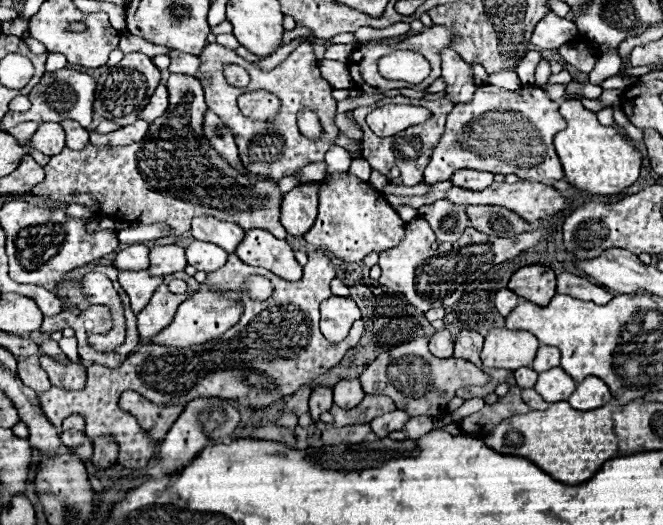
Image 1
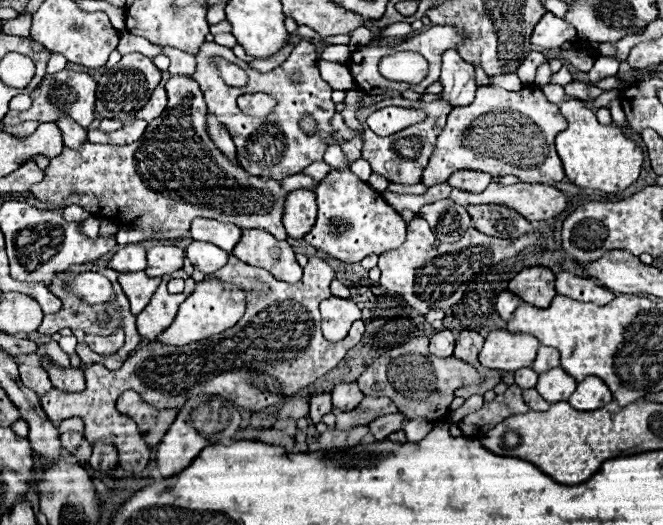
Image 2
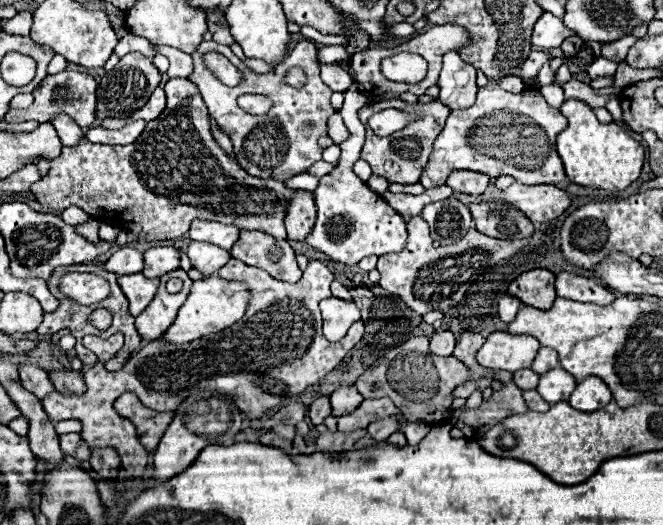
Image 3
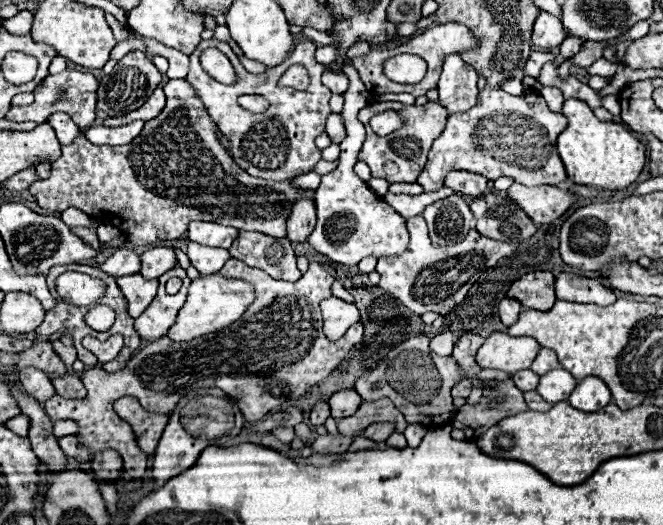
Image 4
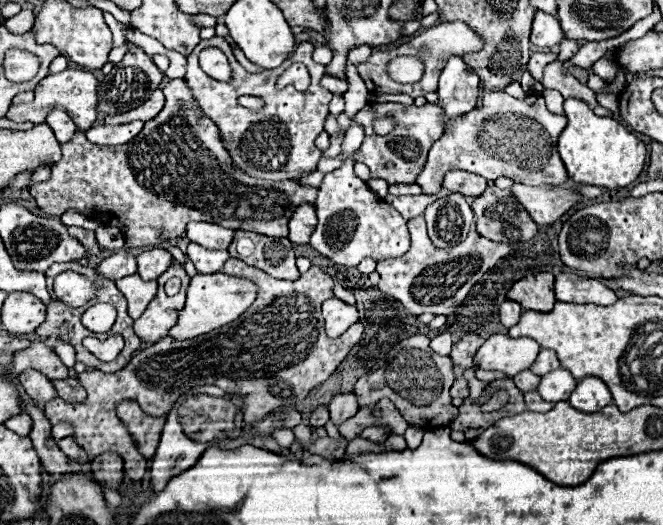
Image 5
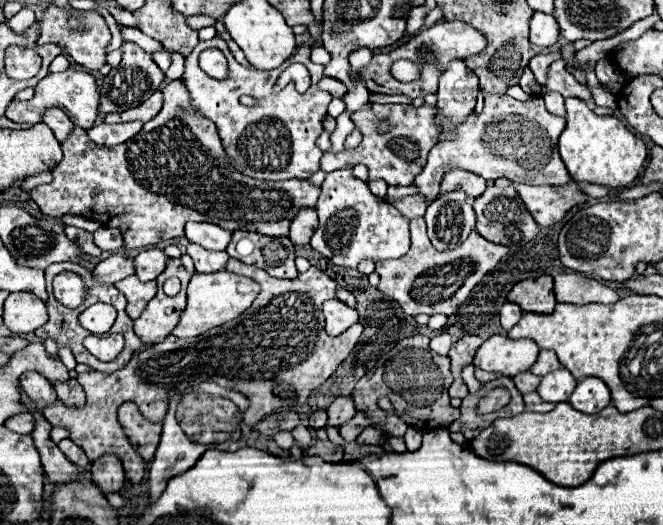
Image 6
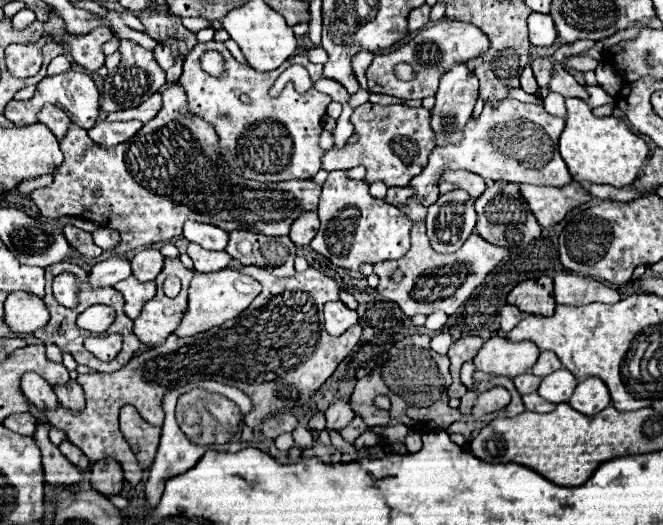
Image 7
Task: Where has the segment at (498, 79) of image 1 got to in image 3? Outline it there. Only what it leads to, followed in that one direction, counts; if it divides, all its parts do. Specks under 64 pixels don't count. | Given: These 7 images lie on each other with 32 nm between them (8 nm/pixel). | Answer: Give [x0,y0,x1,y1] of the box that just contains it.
[498,76,524,92]

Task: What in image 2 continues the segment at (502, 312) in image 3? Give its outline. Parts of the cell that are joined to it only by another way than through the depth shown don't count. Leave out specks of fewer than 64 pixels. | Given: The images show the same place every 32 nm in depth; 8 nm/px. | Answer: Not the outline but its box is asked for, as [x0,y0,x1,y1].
[496,292,520,322]

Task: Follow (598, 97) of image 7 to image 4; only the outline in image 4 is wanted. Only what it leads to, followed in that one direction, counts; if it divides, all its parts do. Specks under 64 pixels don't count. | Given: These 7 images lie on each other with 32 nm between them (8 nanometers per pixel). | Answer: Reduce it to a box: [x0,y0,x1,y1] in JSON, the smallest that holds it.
[602,94,620,122]

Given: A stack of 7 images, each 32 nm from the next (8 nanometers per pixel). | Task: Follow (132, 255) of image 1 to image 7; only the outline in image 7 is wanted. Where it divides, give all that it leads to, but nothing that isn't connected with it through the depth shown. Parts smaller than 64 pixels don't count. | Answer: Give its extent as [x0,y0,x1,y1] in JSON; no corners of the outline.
[88,256,132,288]

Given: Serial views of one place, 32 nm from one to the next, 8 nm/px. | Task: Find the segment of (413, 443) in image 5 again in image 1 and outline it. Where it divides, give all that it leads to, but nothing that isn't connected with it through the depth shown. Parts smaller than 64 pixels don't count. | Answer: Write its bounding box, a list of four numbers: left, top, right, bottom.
[404,416,434,440]

